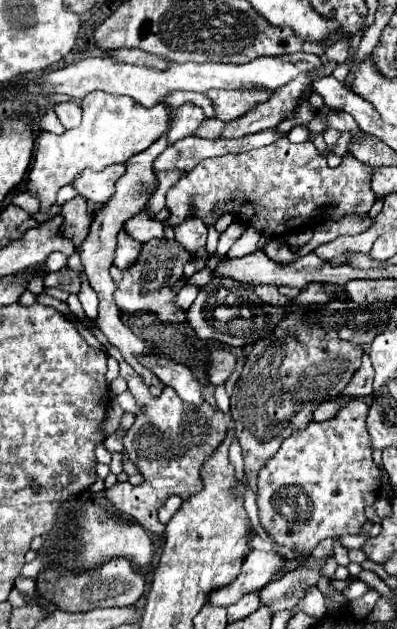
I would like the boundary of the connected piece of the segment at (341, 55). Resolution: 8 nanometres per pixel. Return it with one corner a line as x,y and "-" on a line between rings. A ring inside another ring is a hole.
346,37
340,39
338,43
334,43
332,47
328,47
324,53
324,59
338,61
338,63
344,63
348,57
350,57
350,53
348,53
348,39

